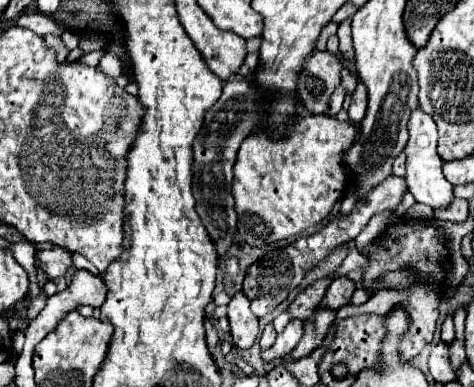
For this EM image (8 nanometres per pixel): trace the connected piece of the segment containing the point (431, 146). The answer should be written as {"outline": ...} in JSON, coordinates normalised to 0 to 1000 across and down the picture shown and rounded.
{"outline":[[[873,282],[865,307],[861,307],[861,375],[852,385],[857,395],[857,478],[861,494],[873,504],[878,525],[895,525],[907,530],[911,540],[937,540],[945,535],[945,525],[954,519],[954,478],[937,463],[932,452],[932,411],[920,395],[920,318],[907,297],[899,297],[895,287]]]}

